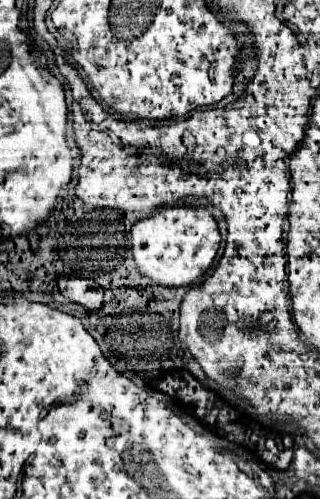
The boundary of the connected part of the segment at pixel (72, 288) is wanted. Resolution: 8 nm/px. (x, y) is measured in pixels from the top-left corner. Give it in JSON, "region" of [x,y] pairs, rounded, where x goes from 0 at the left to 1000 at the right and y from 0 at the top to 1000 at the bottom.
{"region":[[[184,553],[178,573],[203,597],[216,597],[278,621],[303,621],[322,613],[322,577],[272,557]]]}

